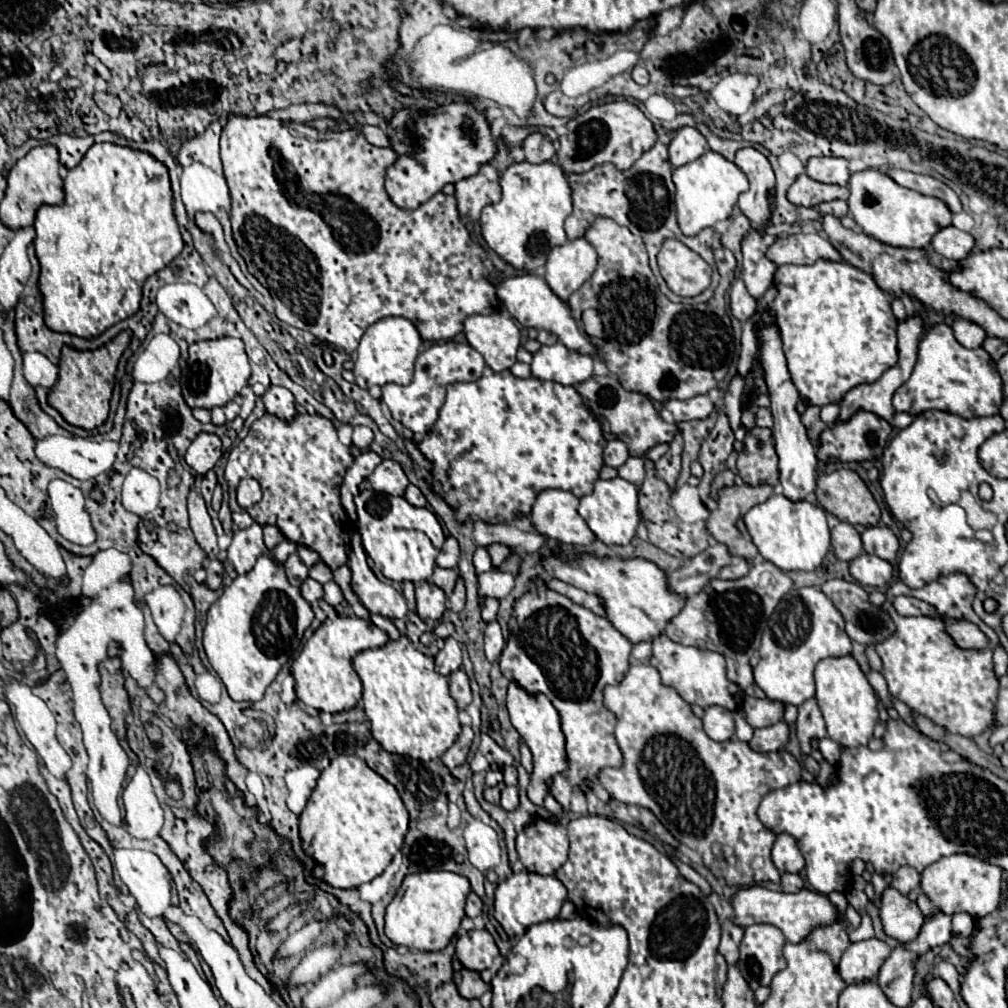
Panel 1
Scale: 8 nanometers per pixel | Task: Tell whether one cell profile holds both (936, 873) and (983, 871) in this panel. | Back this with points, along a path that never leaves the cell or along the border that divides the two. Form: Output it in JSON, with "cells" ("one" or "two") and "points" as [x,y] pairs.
{"cells":"one","points":[[945,873],[965,865]]}

